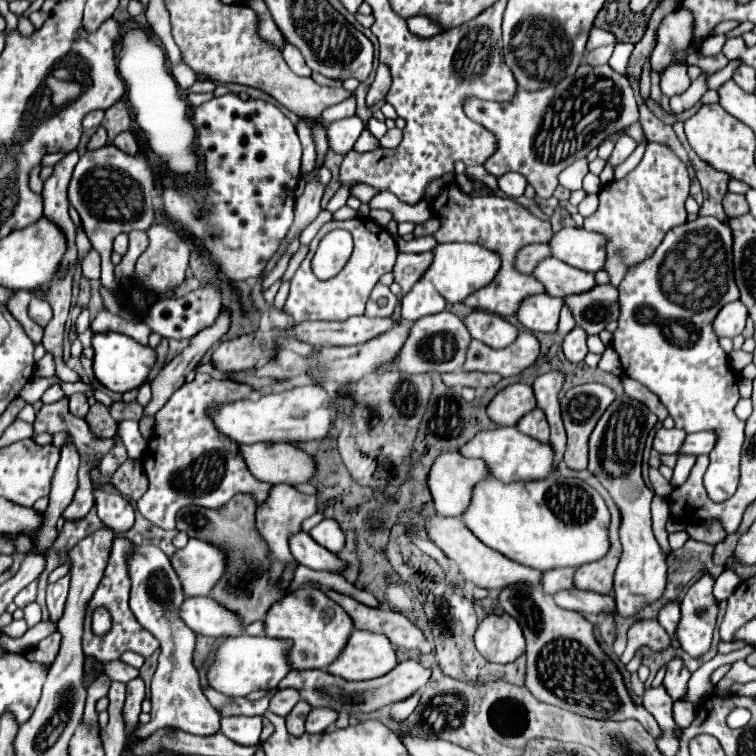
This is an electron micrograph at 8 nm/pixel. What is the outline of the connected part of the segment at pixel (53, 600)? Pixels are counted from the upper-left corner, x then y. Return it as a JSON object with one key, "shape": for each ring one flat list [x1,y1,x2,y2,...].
{"shape":[[63,576,57,582,49,584,49,588,47,588,47,608,51,614,51,622,57,622,59,616,63,614,67,592,69,592,69,580,71,580,71,576]]}

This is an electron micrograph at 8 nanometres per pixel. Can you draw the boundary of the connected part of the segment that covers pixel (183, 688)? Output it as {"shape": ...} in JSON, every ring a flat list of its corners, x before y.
{"shape":[[133,546,127,556,127,572,131,572,129,606,139,624,151,630,153,636,161,642,159,666,151,682,151,720,149,724,141,724,137,728,137,740,145,740,147,736,151,736,151,732,165,726,175,726,197,736,213,736,221,730,221,716,205,698,199,684,199,674,191,662,195,632,191,632,191,628,187,628,177,616,177,608,181,606,185,596,169,558,157,546]]}

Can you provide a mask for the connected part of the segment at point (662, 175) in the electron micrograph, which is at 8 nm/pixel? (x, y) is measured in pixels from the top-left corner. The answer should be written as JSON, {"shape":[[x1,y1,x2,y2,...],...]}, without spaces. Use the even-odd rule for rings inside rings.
{"shape":[[649,142,645,156,635,170,601,188,599,208,593,216,585,218,583,228,609,238,605,270,609,272,613,286,623,280,623,274,627,274,631,264,639,264,649,258,671,228,687,220,685,198,689,196,689,186,691,180,687,166,667,146]]}

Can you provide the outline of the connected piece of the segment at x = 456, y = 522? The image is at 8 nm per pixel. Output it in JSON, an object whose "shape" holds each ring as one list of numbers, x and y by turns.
{"shape":[[427,516,425,518,425,530,427,530,427,538,439,546,443,550,443,554,457,564,461,576,479,586,479,588,487,588,487,590,501,590,501,588,507,588,511,584,517,584,517,582,531,582,535,586,539,586,541,582,541,574,539,570,533,570,533,568,527,568,527,566,521,566,517,562,511,562,509,558,505,558,503,554,491,550,489,546,485,546,477,536,473,536,473,532,467,530,467,526,463,524,461,518,445,518,445,516]]}

